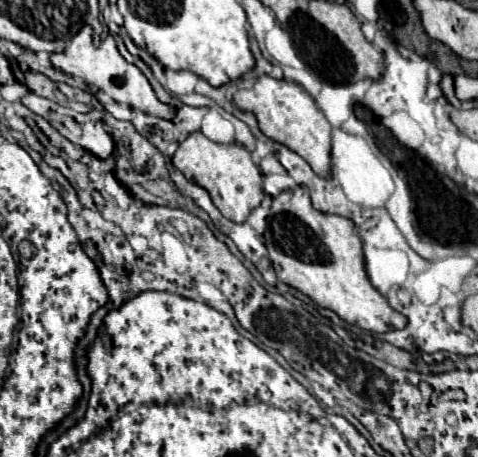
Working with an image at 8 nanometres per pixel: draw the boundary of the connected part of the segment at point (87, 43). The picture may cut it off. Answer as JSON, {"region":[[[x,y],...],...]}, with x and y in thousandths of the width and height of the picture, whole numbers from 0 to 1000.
{"region":[[[174,55],[174,63],[144,90],[144,98],[136,103],[132,116],[111,116],[107,120],[107,138],[115,151],[128,151],[140,164],[165,168],[174,173],[182,186],[195,186],[211,199],[220,199],[224,208],[232,208],[245,225],[266,225],[278,239],[328,252],[337,260],[362,260],[366,256],[366,234],[362,230],[345,230],[324,212],[324,199],[312,182],[312,173],[295,160],[295,151],[287,151],[278,138],[266,138],[253,116],[245,112],[241,85],[232,77],[224,77],[215,85],[215,94],[207,103],[195,98],[195,63],[186,55]]]}

